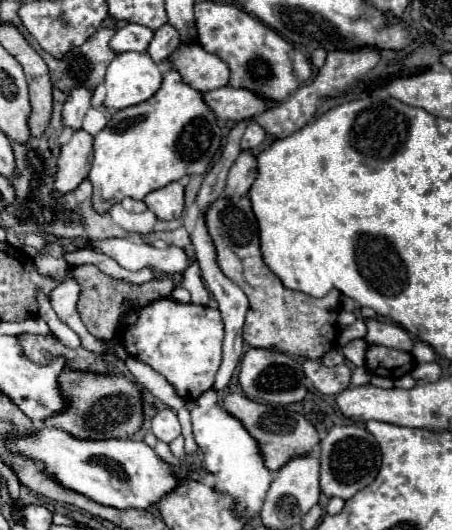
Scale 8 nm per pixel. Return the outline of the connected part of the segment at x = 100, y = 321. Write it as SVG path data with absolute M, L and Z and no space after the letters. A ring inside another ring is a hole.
M94 264L76 266L72 274L78 278L78 282L82 286L80 316L84 318L84 324L90 330L90 334L94 334L96 338L102 338L102 340L110 340L116 334L120 320L126 312L130 312L134 308L142 308L142 306L146 306L158 298L168 298L174 290L172 280L168 280L168 278L154 278L150 284L134 286L134 284L126 284L126 282L120 282L120 280L106 276Z

